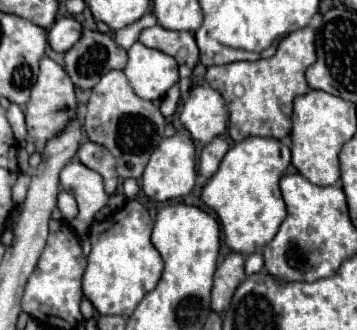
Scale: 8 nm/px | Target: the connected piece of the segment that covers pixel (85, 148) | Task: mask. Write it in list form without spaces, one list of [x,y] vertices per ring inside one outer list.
[[[85,142],[79,152],[77,152],[77,158],[91,170],[99,172],[105,180],[105,192],[107,194],[115,194],[115,188],[117,188],[117,174],[115,174],[115,160],[113,160],[113,154],[101,146],[101,144],[93,144],[93,142]]]

